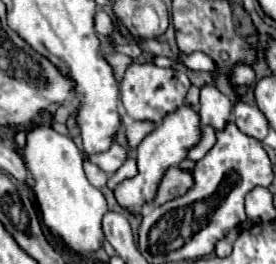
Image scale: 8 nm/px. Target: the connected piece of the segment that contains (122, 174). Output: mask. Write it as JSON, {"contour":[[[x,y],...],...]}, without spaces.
{"contour":[[[135,156],[127,158],[127,162],[109,178],[107,186],[117,186],[117,182],[125,180],[125,178],[133,178],[133,174],[137,174],[137,164],[135,164]]]}

